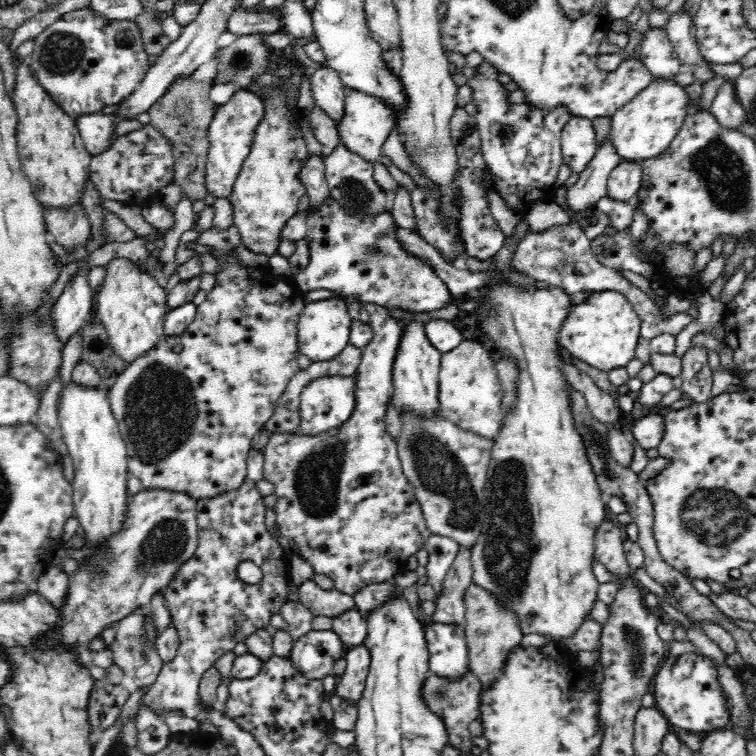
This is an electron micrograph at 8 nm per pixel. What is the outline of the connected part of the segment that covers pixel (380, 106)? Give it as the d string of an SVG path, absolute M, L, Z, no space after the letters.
M345 88L345 111L339 124L340 142L355 151L362 159L376 162L383 155L382 147L389 137L389 134L395 129L397 117L395 108L392 105L386 105L382 99L376 96Z

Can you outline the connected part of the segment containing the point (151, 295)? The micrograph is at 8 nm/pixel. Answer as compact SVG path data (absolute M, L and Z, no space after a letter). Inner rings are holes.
M126 258L112 259L107 264L106 276L97 294L98 321L104 325L112 351L128 365L164 338L164 319L170 309L165 288L146 271L141 272L137 265Z

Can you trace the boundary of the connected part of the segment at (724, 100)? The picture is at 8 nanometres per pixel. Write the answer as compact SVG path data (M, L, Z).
M732 80L728 84L724 84L718 90L718 94L708 110L718 119L718 123L722 127L738 131L747 114L742 104L737 100L734 90Z

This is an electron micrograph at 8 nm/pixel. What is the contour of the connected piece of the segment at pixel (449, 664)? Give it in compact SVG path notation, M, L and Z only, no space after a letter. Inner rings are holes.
M430 622L425 624L424 632L429 673L456 678L469 670L468 648L461 625Z

